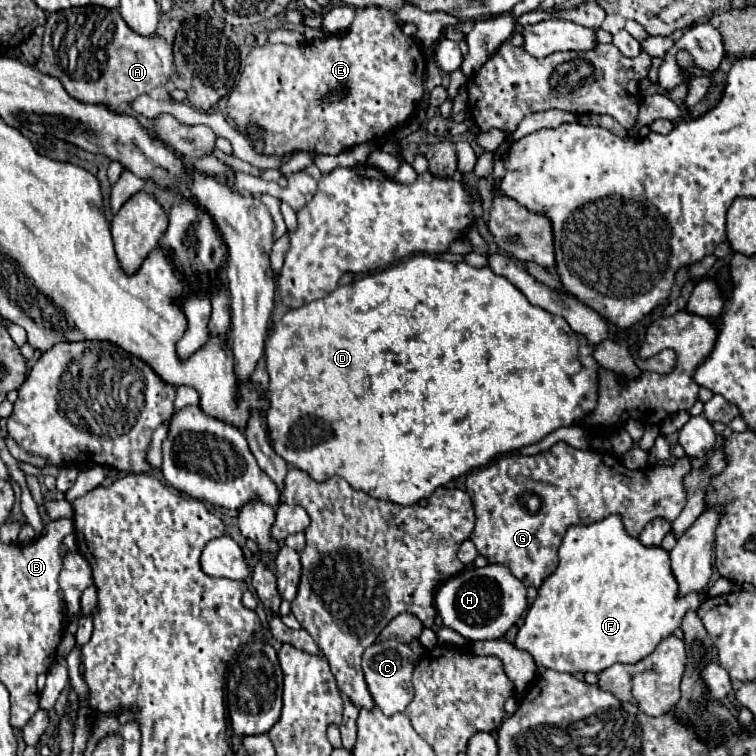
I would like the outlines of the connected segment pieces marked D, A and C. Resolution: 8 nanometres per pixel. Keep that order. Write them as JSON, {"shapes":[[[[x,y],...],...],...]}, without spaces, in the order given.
{"shapes":[[[[413,255],[405,263],[357,279],[351,285],[341,285],[319,301],[291,309],[273,325],[273,331],[265,341],[267,373],[271,377],[267,391],[271,409],[265,417],[265,427],[273,449],[287,463],[307,471],[315,481],[325,481],[333,475],[339,475],[353,489],[361,489],[375,499],[387,499],[399,505],[415,505],[419,499],[429,497],[437,487],[447,485],[451,479],[457,479],[471,469],[485,467],[499,455],[533,445],[559,427],[581,423],[583,417],[597,407],[601,365],[595,361],[593,351],[595,347],[571,331],[561,317],[531,305],[507,277],[495,275],[489,267],[449,263],[433,255]]],[[[97,5],[87,7],[69,7],[55,11],[47,17],[45,37],[43,37],[43,53],[35,67],[41,73],[57,77],[65,91],[83,101],[83,103],[103,103],[111,109],[117,109],[121,103],[129,103],[141,93],[149,93],[161,83],[167,83],[169,77],[175,73],[173,67],[173,49],[161,37],[143,37],[129,29],[129,25],[121,19],[117,9],[105,9]]],[[[379,641],[365,649],[365,653],[363,653],[365,681],[367,681],[367,687],[369,687],[369,693],[375,701],[375,705],[385,715],[399,713],[409,705],[409,701],[411,701],[409,683],[411,683],[411,673],[413,673],[415,663],[417,663],[417,655],[411,651],[411,647],[397,643],[397,641]]]]}

